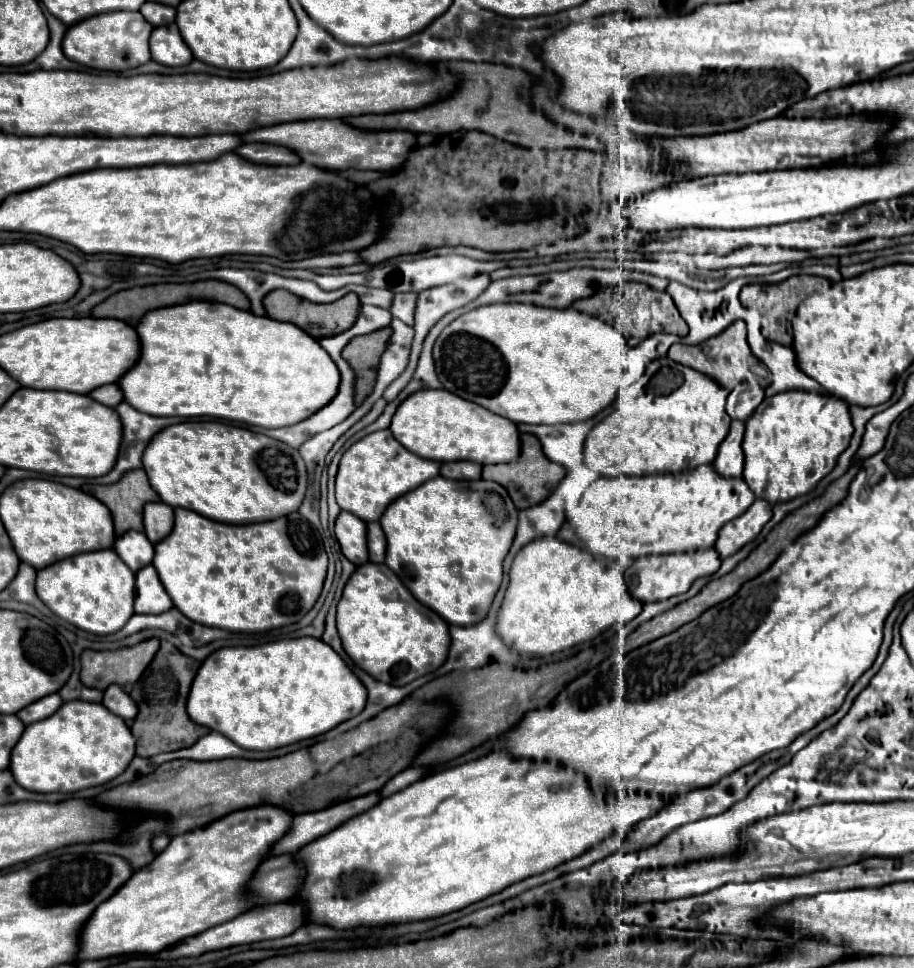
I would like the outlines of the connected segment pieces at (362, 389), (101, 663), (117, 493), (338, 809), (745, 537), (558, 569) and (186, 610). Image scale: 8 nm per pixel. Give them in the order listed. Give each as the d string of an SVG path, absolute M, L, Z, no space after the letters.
M390 327L372 331L368 335L354 337L342 351L342 357L350 363L356 381L354 381L354 403L362 403L362 399L372 391L376 369L380 363L380 355L386 349L386 343L390 339L392 331Z
M152 637L152 639L140 641L140 643L132 645L132 647L122 647L122 649L116 649L116 651L90 651L90 649L86 649L82 653L82 673L80 673L80 679L82 679L82 683L86 687L94 687L94 689L100 689L100 691L104 691L110 683L118 683L126 691L132 691L134 683L140 679L144 669L154 659L158 647L160 647L160 639Z
M144 469L128 471L118 483L98 487L96 497L110 509L116 535L122 535L136 525L140 527L144 505L150 501L160 501L158 493L150 487Z
M376 791L370 795L362 795L358 799L342 801L338 805L322 809L322 811L296 815L290 831L274 845L270 855L282 855L282 851L300 851L304 845L308 845L314 839L330 833L332 829L336 829L344 821L368 811L370 807L380 803L380 799L382 799L380 793Z
M756 499L746 513L734 519L734 523L726 523L726 527L722 527L722 531L718 533L718 541L714 547L718 549L720 557L722 559L730 557L740 547L754 541L770 517L772 517L772 503Z
M544 535L522 547L512 561L510 585L506 589L502 611L498 613L498 635L502 635L502 639L506 639L506 643L510 643L520 655L550 655L594 639L616 623L628 623L640 611L642 603L630 595L616 561L606 567L588 551L560 541L556 535Z
M174 509L174 515L176 521L172 533L154 545L156 555L152 565L156 567L162 583L166 583L166 591L174 601L174 607L180 609L188 619L228 631L268 631L300 621L314 607L328 569L328 555L318 531L308 529L306 543L312 541L310 555L308 551L302 553L296 549L296 543L290 537L288 517L248 525L230 525L212 521L190 509Z

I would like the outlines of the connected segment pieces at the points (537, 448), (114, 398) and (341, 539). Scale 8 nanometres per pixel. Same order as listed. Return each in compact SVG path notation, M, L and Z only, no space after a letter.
M524 433L520 439L522 439L522 449L520 449L518 459L512 463L502 463L502 465L484 465L482 479L490 479L490 481L496 481L502 487L506 487L516 509L526 509L534 503L544 501L554 491L554 487L560 483L560 479L564 479L566 471L558 463L552 463L546 459L546 455L542 453L542 445L540 445L538 437Z
M114 383L106 385L106 387L96 387L94 391L88 393L94 401L106 405L106 407L116 407L120 401L122 401L122 391L120 387L116 387Z
M340 511L336 519L336 539L342 547L342 553L354 563L362 565L368 561L368 547L366 547L366 523L348 511Z

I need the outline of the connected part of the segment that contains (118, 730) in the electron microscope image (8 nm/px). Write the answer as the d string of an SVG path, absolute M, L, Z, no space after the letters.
M68 701L50 719L26 727L12 749L10 771L28 791L74 793L118 777L134 757L136 739L126 721L110 713L102 703Z

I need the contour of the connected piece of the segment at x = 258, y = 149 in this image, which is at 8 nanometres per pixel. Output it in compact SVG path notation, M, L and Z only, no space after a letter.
M246 143L236 149L236 153L252 163L262 165L298 165L300 155L288 147L282 145L270 145L270 143Z

